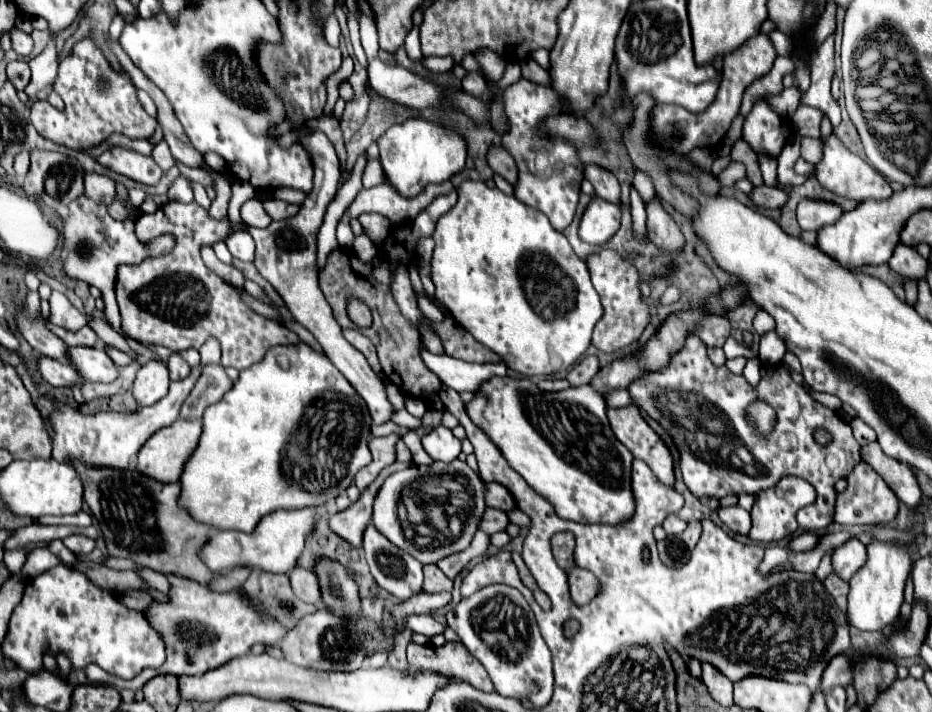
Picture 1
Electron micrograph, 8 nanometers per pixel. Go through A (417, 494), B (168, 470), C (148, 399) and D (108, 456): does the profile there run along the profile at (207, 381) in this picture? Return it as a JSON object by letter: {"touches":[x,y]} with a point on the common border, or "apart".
{"A":"apart","B":{"touches":[189,419]},"C":"apart","D":{"touches":[189,392]}}

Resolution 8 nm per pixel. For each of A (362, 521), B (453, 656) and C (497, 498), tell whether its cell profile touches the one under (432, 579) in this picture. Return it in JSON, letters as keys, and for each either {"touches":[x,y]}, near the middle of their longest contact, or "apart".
{"A":"apart","B":"apart","C":"apart"}

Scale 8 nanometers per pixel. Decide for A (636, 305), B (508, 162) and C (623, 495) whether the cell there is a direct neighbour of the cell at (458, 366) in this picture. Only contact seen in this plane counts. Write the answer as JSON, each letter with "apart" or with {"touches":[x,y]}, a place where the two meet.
{"A":"apart","B":"apart","C":{"touches":[488,379]}}

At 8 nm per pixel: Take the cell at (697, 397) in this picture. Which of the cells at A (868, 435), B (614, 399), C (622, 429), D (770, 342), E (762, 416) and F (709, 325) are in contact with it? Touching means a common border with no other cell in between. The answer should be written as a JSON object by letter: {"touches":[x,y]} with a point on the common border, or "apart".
{"A":{"touches":[853,433]},"B":{"touches":[631,396]},"C":{"touches":[641,411]},"D":{"touches":[769,364]},"E":{"touches":[753,424]},"F":{"touches":[701,339]}}

